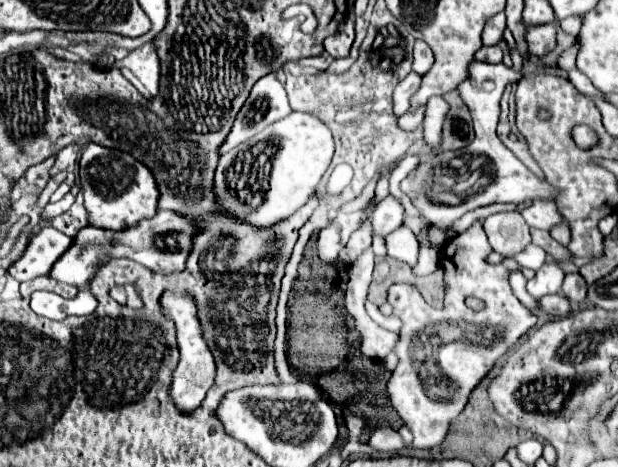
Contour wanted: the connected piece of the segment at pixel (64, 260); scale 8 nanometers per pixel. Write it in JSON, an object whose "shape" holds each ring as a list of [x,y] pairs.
{"shape":[[[161,210],[157,216],[139,222],[135,228],[127,228],[121,232],[111,232],[111,230],[99,230],[99,228],[83,228],[75,236],[71,248],[55,262],[51,268],[51,276],[55,280],[67,282],[67,284],[77,284],[79,286],[79,300],[81,300],[81,314],[91,314],[97,306],[97,300],[83,290],[87,280],[93,278],[97,266],[111,258],[129,258],[135,260],[143,266],[147,266],[153,272],[159,274],[177,274],[185,268],[187,256],[191,254],[193,246],[193,236],[199,232],[199,226],[185,214],[173,214],[173,210]]]}

